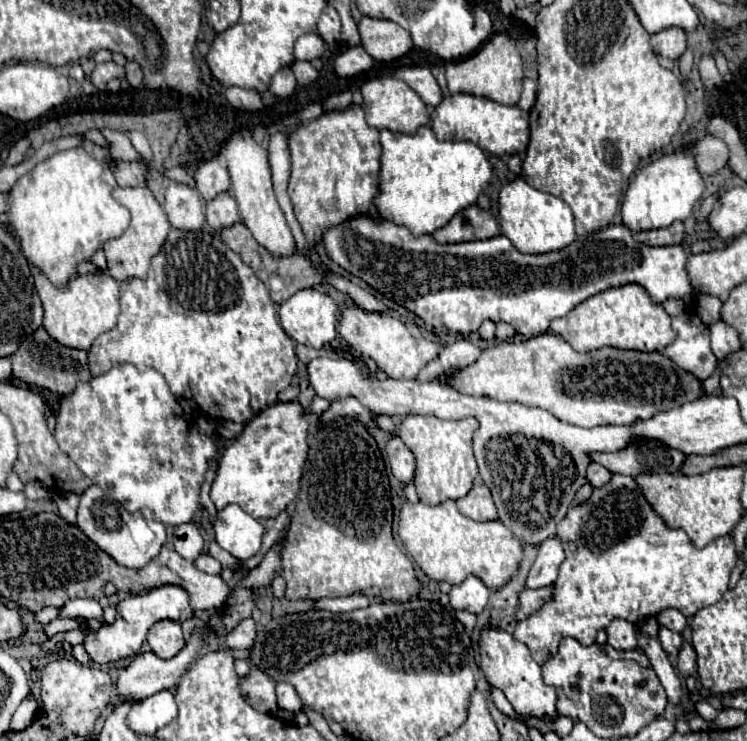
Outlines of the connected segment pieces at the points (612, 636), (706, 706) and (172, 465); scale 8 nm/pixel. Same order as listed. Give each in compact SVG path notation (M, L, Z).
M613 618L611 624L605 628L607 632L607 644L617 650L633 650L637 648L635 640L635 628L631 622L623 618Z
M699 702L699 704L695 704L695 710L697 710L697 714L701 716L701 718L705 718L707 722L711 722L715 716L717 716L717 710L709 704L709 702Z
M121 362L105 374L93 376L85 382L79 380L75 390L57 402L55 418L57 426L53 436L59 448L85 476L99 484L105 494L127 504L129 514L141 512L143 518L163 522L165 526L181 526L195 518L199 510L201 484L217 454L217 444L213 436L201 434L199 426L191 418L185 418L185 412L171 394L167 380L155 368L139 370L133 364Z

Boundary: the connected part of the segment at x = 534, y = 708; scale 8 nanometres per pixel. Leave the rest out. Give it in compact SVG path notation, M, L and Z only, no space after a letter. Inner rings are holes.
M483 626L479 636L479 670L483 672L485 680L503 690L515 712L527 714L527 716L545 716L545 714L557 714L555 712L555 688L547 686L541 676L541 666L533 660L529 648L513 638L513 634L495 628L495 626Z

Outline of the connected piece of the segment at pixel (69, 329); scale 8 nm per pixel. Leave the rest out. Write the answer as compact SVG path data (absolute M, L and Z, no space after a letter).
M31 266L31 274L35 278L35 288L39 292L45 316L43 316L43 328L49 332L51 338L55 338L59 344L67 348L83 348L87 350L95 336L111 330L117 324L119 316L119 284L107 274L107 272L95 272L95 274L77 274L71 278L67 288L53 286L47 276Z

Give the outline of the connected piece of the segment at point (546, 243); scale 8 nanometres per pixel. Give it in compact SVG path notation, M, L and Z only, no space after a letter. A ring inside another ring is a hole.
M523 178L511 180L499 192L499 226L501 234L507 236L523 254L553 252L575 240L571 208L557 196L531 188Z

